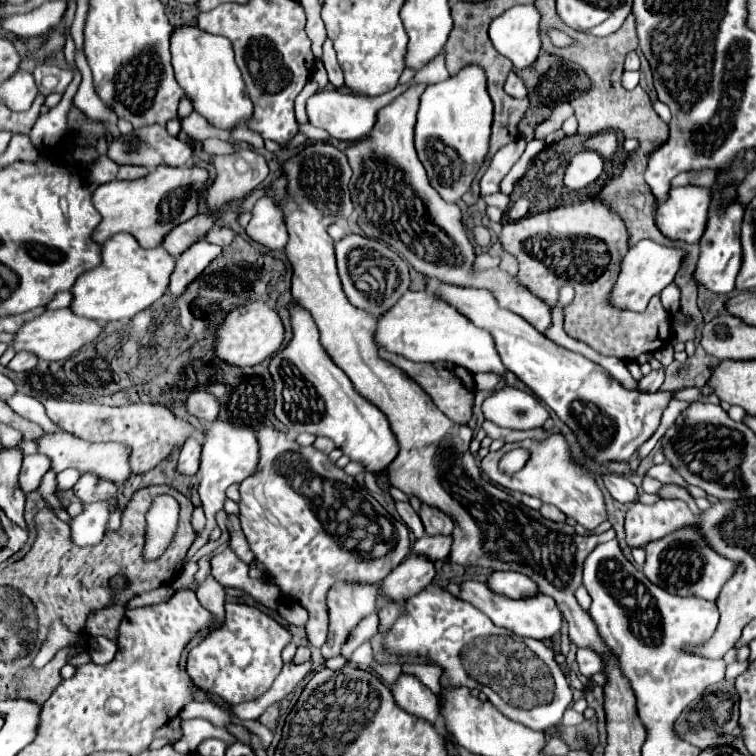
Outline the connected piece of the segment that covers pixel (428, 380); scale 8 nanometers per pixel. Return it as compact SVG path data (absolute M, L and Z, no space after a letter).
M380 350L380 358L392 362L400 370L404 370L414 382L418 382L418 386L432 398L436 408L440 412L444 412L450 420L454 420L458 424L466 424L470 420L472 402L474 402L474 376L466 368L454 366L454 372L452 372L452 370L444 368L446 364L440 364L440 362L412 362L412 360L406 360L404 356L390 354L386 350Z

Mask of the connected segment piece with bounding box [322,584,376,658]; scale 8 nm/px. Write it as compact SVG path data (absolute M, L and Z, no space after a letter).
M338 584L330 592L330 630L328 640L322 646L322 656L340 656L342 646L348 642L350 632L362 618L376 612L376 586L362 588L362 584Z

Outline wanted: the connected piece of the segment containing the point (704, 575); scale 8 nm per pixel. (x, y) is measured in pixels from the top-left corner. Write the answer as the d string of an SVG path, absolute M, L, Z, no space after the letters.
M696 526L680 528L660 540L654 540L652 544L646 544L644 574L650 582L658 584L670 594L702 596L706 600L716 600L722 586L734 576L736 570L738 570L738 564L714 552L708 540L702 536L702 532Z

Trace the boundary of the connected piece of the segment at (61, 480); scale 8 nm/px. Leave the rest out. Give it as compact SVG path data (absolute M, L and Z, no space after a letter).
M66 470L66 472L60 472L58 474L58 488L60 490L68 490L68 488L74 488L74 484L78 482L78 472L74 470Z

